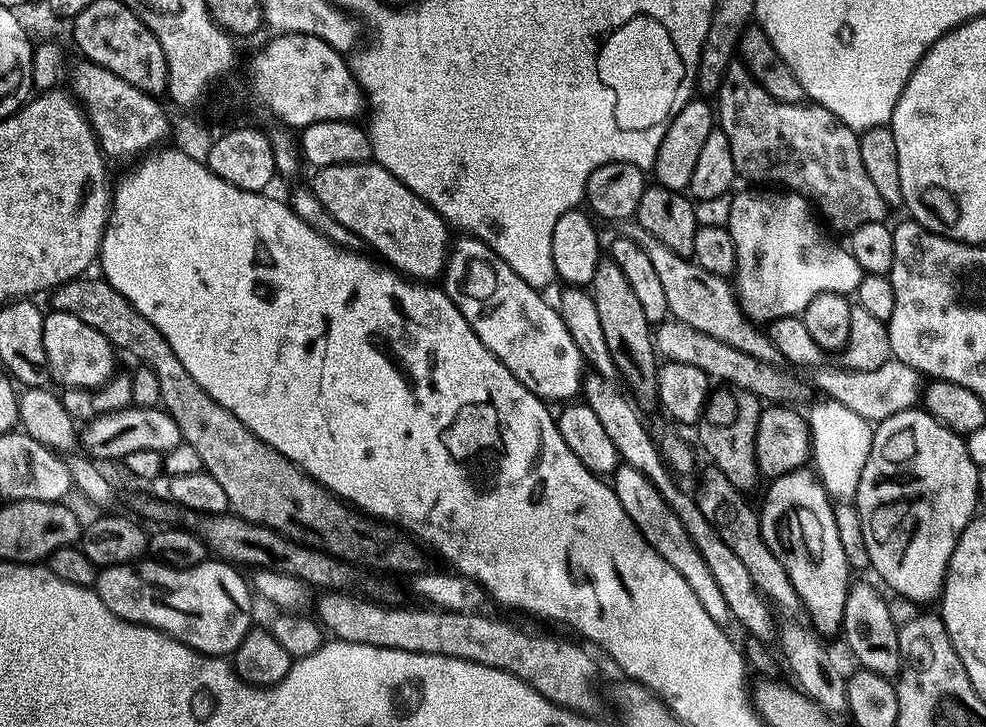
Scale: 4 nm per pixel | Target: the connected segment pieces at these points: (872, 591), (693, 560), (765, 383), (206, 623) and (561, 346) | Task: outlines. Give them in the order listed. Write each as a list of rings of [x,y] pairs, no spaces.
[[[856,581],[849,587],[843,610],[841,635],[856,658],[859,667],[880,676],[895,677],[900,670],[899,628],[891,621],[888,600],[872,585]]]
[[[621,463],[614,473],[614,487],[618,502],[622,502],[622,510],[626,510],[626,514],[634,522],[634,526],[642,534],[642,538],[646,538],[646,542],[652,549],[663,560],[670,562],[670,566],[674,566],[674,570],[678,570],[678,574],[682,574],[682,578],[686,578],[690,590],[694,590],[698,602],[702,602],[702,610],[706,610],[706,614],[710,614],[710,618],[714,618],[718,627],[725,630],[731,629],[734,624],[732,611],[730,606],[726,606],[726,598],[722,598],[722,590],[718,590],[718,582],[714,582],[714,574],[710,574],[710,566],[706,566],[706,562],[702,558],[702,554],[698,554],[690,534],[686,534],[686,526],[682,526],[682,522],[678,522],[674,510],[670,510],[670,506],[662,498],[662,494],[658,494],[658,490],[641,472],[625,463]]]
[[[669,318],[659,325],[654,332],[654,343],[657,353],[665,361],[686,362],[686,366],[698,366],[709,378],[716,382],[723,382],[733,388],[741,388],[754,394],[762,402],[772,406],[792,406],[795,400],[804,400],[808,396],[809,385],[799,380],[795,371],[777,368],[752,358],[750,354],[743,353],[720,342],[710,334],[702,333],[692,326],[680,324],[679,321]]]
[[[145,558],[135,564],[99,569],[94,591],[102,598],[102,602],[106,602],[106,606],[110,606],[110,610],[114,610],[114,614],[118,614],[118,618],[144,624],[147,628],[157,628],[167,636],[182,641],[187,648],[192,648],[195,652],[224,658],[235,653],[246,634],[254,627],[254,592],[249,581],[240,577],[240,572],[239,567],[220,558],[209,558],[193,568],[172,568],[155,559]]]
[[[462,236],[460,240],[453,243],[448,255],[448,263],[445,265],[445,274],[442,278],[442,287],[447,292],[448,297],[458,306],[458,310],[462,314],[462,318],[466,318],[466,322],[470,322],[470,326],[474,330],[474,334],[478,334],[478,338],[490,350],[490,354],[494,354],[494,358],[498,358],[498,362],[502,362],[502,366],[506,366],[506,370],[510,370],[510,374],[514,374],[514,378],[518,378],[518,382],[522,382],[522,386],[526,386],[534,395],[539,396],[545,402],[553,402],[552,400],[564,400],[560,402],[572,402],[581,395],[582,385],[586,375],[586,363],[584,356],[579,352],[578,346],[574,344],[574,338],[570,336],[569,330],[566,328],[566,322],[560,317],[559,311],[555,307],[552,308],[543,300],[541,293],[537,289],[529,286],[524,279],[519,278],[506,262],[498,258],[496,252],[490,250],[487,244],[482,243],[476,237]]]

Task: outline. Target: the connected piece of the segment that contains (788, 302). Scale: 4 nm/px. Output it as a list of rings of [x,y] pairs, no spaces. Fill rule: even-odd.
[[[787,190],[737,191],[732,197],[729,218],[726,221],[728,233],[734,238],[736,247],[736,275],[734,291],[744,315],[753,322],[771,322],[784,316],[800,316],[818,294],[833,292],[839,296],[855,293],[858,282],[866,275],[854,262],[852,253],[843,243],[835,244],[820,229],[821,221],[813,205],[805,196]]]

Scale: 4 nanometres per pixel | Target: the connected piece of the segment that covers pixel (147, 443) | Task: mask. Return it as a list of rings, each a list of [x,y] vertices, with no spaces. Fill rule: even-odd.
[[[133,406],[99,416],[97,420],[87,421],[82,428],[82,444],[88,447],[87,453],[99,461],[123,461],[125,456],[134,454],[134,450],[154,450],[161,454],[174,450],[182,443],[180,427],[163,407],[139,408]]]

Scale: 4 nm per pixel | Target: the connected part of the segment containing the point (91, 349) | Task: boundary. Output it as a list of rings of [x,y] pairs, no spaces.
[[[49,311],[44,317],[42,342],[46,346],[46,362],[50,362],[50,374],[53,381],[57,385],[60,383],[60,386],[64,388],[91,388],[95,390],[102,387],[106,381],[111,380],[117,371],[117,349],[112,347],[111,342],[105,336],[98,334],[98,330],[94,330],[94,326],[86,326],[86,322],[82,322],[82,318],[74,318],[74,314]]]

